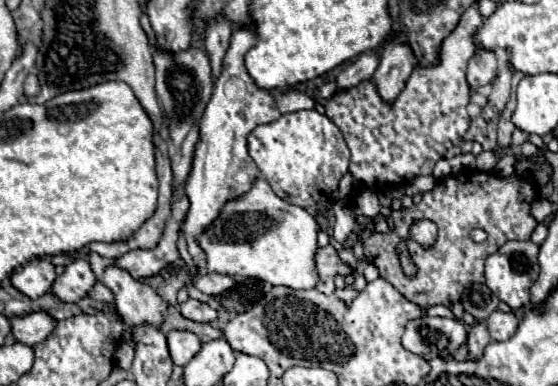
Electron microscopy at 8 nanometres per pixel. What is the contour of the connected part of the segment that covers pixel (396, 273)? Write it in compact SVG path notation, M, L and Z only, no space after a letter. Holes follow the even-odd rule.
M467 171L465 177L445 177L437 183L437 187L423 195L423 201L419 205L413 205L411 209L401 209L391 213L391 231L387 235L373 233L371 227L367 227L359 241L363 243L365 255L369 261L381 271L381 277L387 279L397 291L401 291L403 297L417 303L421 309L427 305L445 305L459 301L461 295L467 291L471 283L483 283L483 263L487 255L497 251L503 243L509 239L529 239L537 221L531 217L529 207L531 201L537 197L537 187L521 179L517 175L513 177L499 177L495 173L485 171ZM429 219L437 225L437 239L435 245L421 247L415 239L409 235L409 227L413 223ZM471 229L483 229L487 233L487 239L483 243L473 243L469 233ZM405 241L411 251L411 261L417 267L415 275L405 275L399 263L399 243Z

